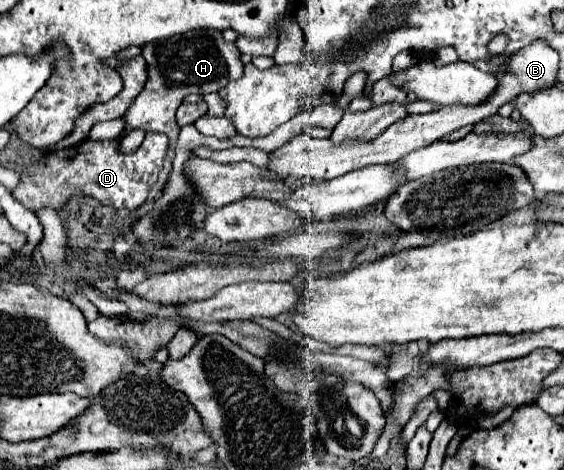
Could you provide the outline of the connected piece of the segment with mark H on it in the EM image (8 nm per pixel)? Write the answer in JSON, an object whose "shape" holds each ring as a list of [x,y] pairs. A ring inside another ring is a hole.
{"shape":[[[199,29],[183,35],[175,35],[163,41],[153,41],[141,47],[141,55],[147,61],[147,83],[143,91],[135,97],[131,107],[121,115],[125,133],[135,129],[161,131],[171,137],[175,145],[179,135],[179,125],[175,121],[175,111],[189,93],[217,93],[229,81],[235,81],[243,73],[243,63],[239,61],[239,51],[235,43],[227,43],[221,37],[221,31]]]}

